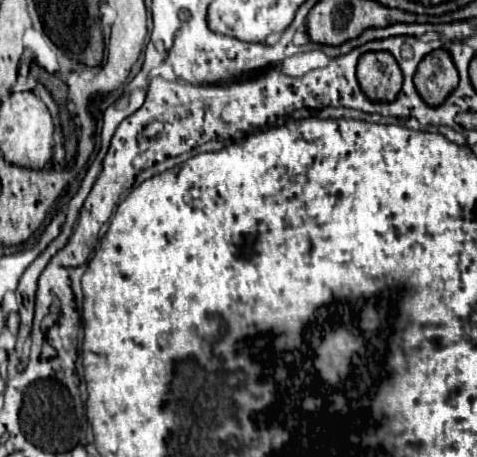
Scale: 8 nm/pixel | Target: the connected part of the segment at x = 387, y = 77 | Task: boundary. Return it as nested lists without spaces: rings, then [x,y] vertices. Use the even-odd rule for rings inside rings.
[[[367,52],[359,60],[359,86],[371,102],[393,102],[403,76],[395,58],[387,52]]]

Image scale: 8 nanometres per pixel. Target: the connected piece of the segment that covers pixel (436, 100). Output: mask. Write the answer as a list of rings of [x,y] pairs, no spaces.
[[[437,50],[421,60],[415,74],[415,88],[429,106],[441,106],[457,84],[459,74],[447,52]]]

